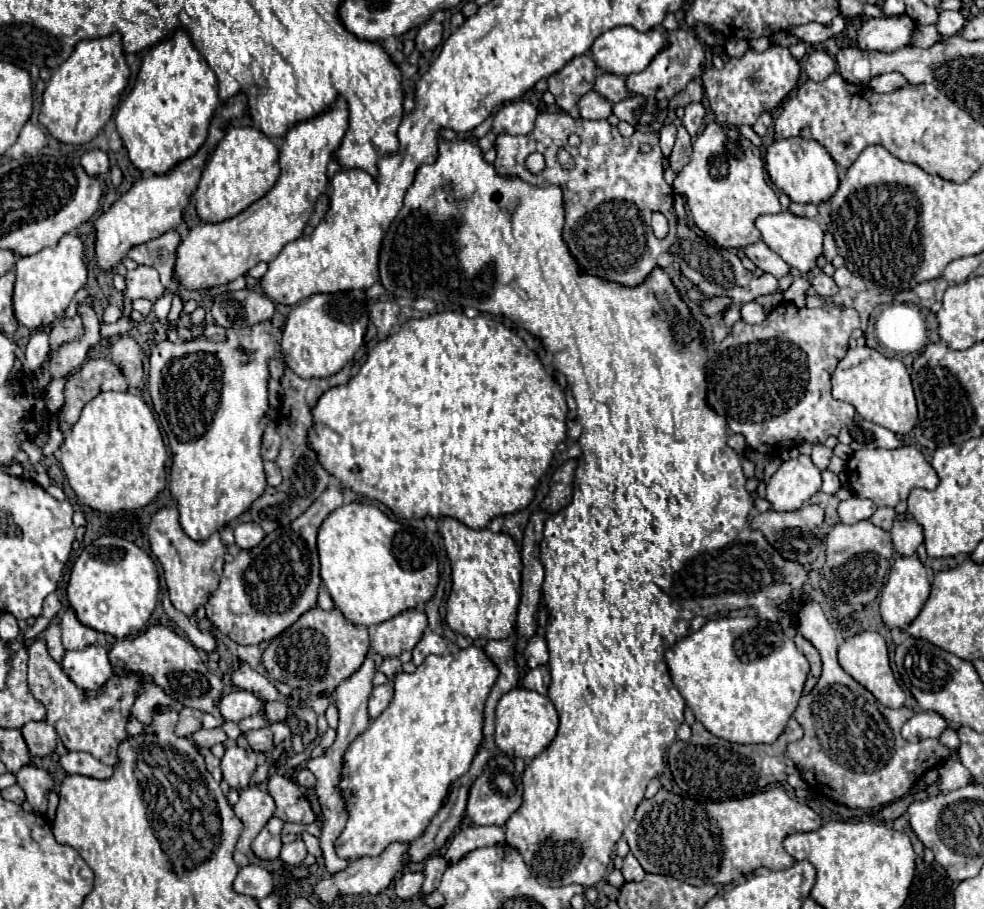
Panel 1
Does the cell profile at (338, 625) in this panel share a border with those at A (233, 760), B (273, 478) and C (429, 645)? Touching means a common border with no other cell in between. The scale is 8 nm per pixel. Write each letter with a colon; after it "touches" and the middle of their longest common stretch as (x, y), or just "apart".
A: apart
B: apart
C: apart

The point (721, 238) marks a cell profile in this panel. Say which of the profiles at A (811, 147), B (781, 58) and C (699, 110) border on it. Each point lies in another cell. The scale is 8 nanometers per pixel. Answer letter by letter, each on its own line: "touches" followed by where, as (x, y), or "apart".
A: touches (767, 176)
B: touches (726, 124)
C: touches (699, 130)

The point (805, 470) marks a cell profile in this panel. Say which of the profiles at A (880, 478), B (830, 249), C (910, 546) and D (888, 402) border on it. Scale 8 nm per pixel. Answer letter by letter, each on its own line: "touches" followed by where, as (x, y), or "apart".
A: apart
B: apart
C: apart
D: apart

